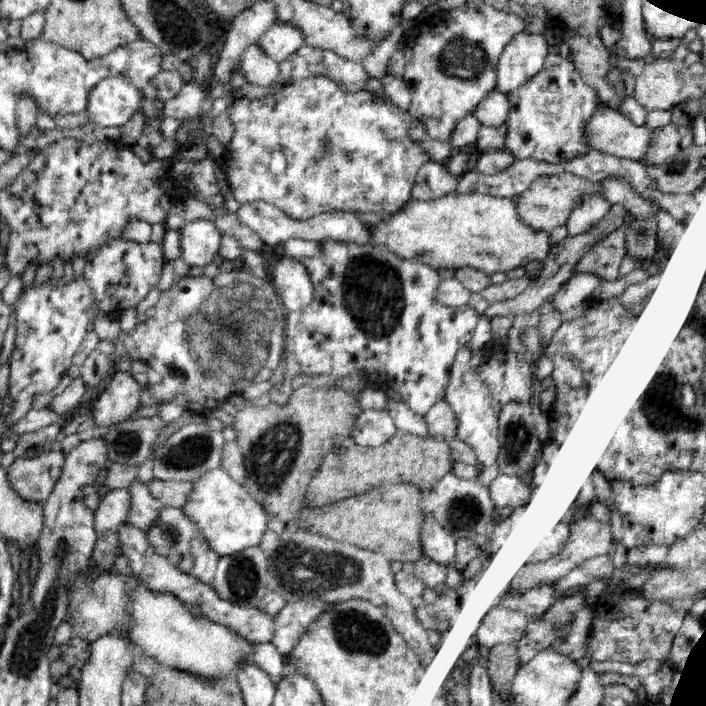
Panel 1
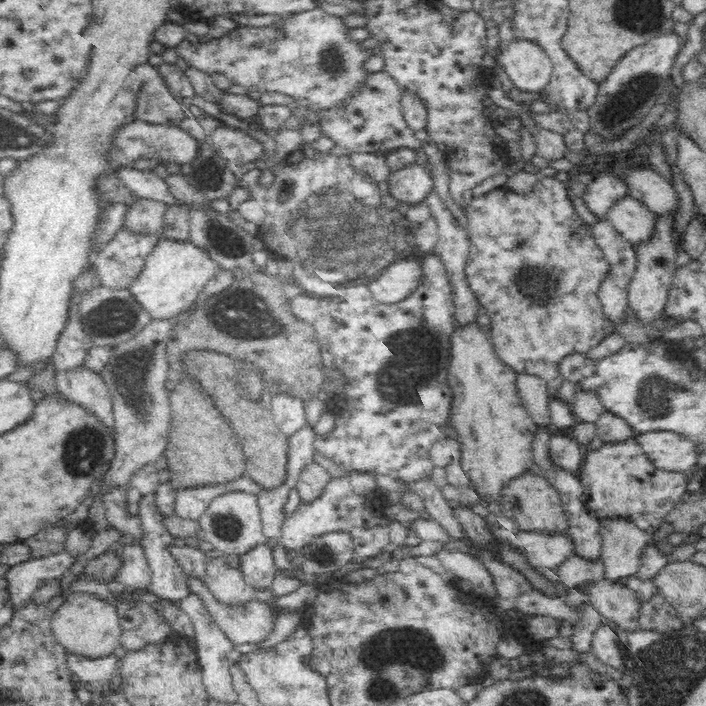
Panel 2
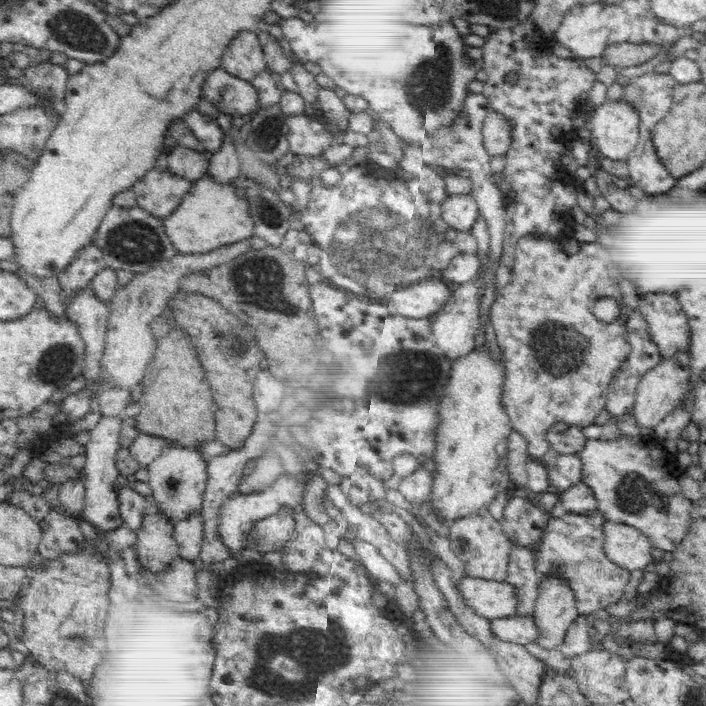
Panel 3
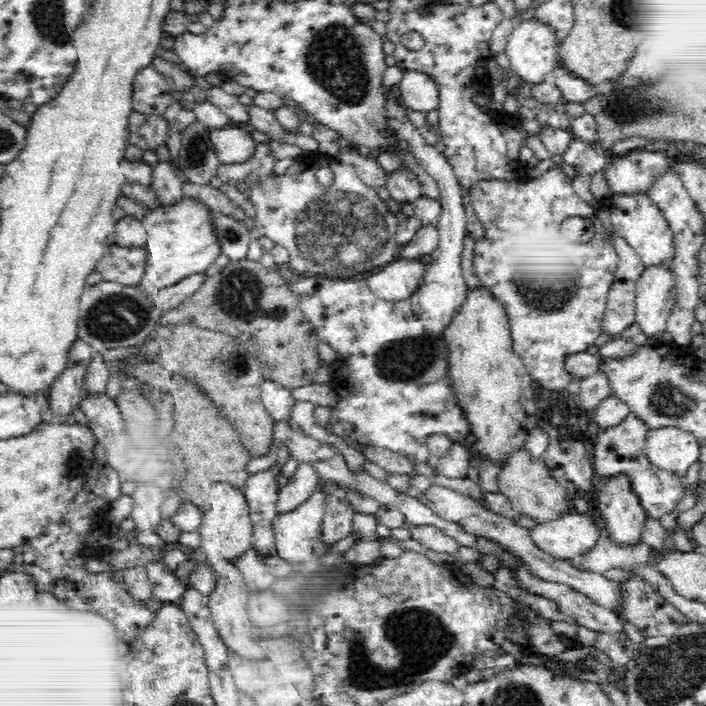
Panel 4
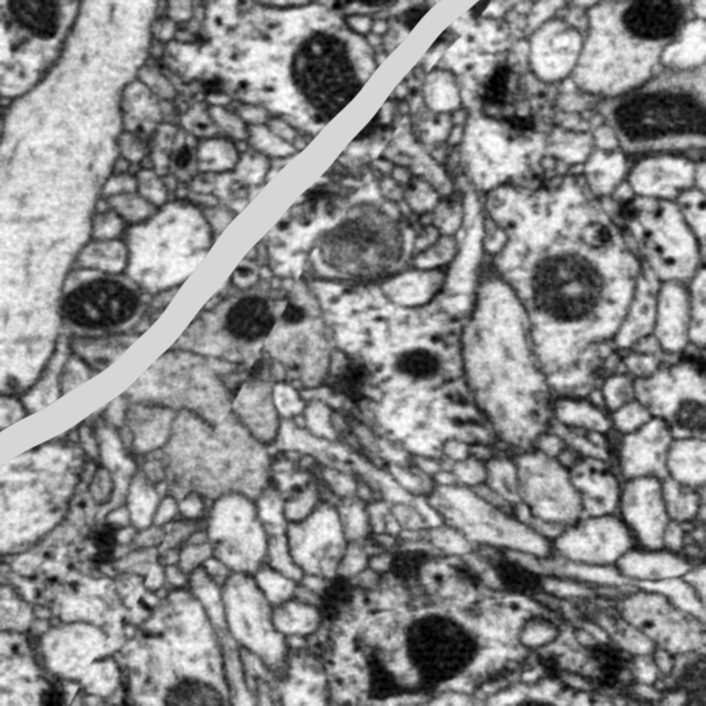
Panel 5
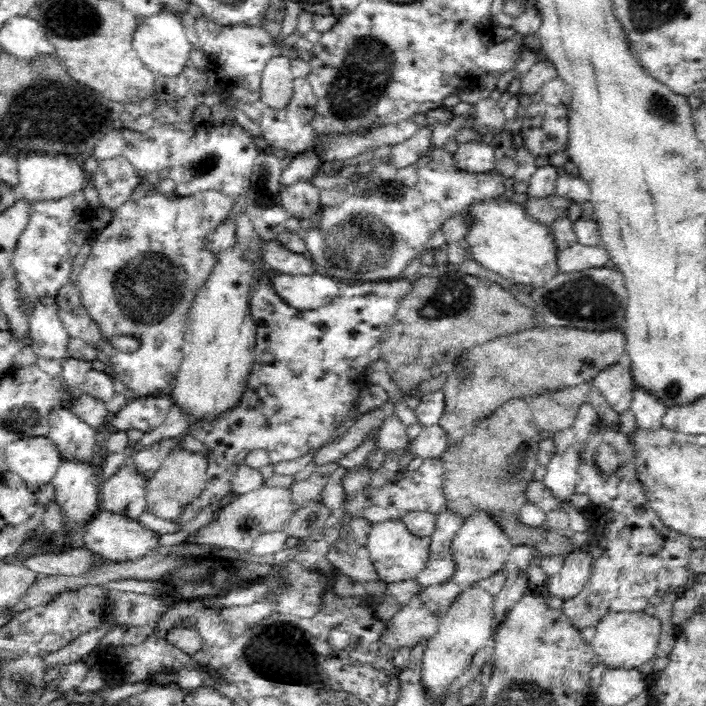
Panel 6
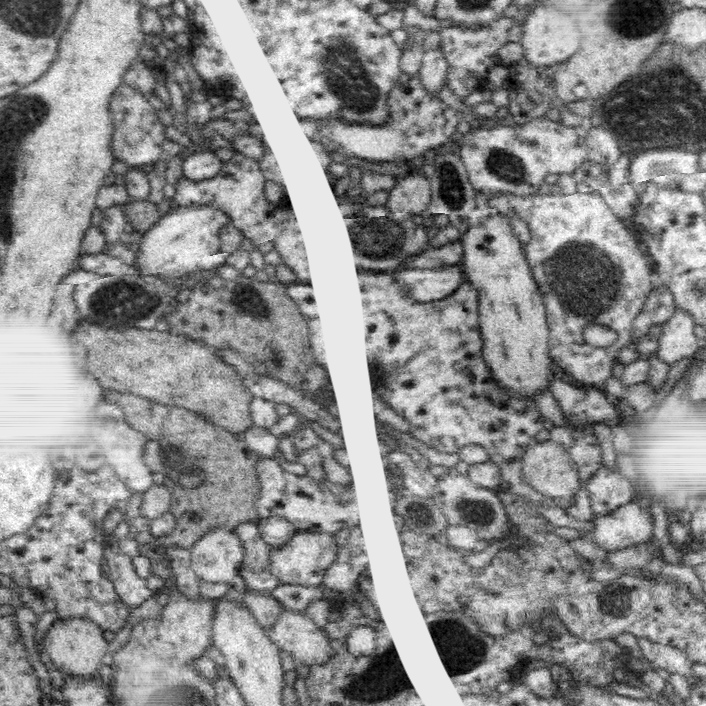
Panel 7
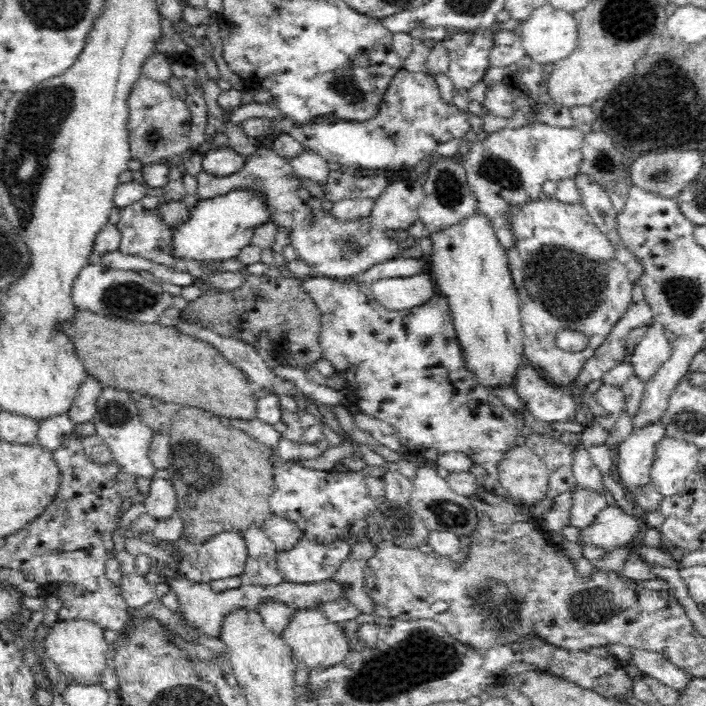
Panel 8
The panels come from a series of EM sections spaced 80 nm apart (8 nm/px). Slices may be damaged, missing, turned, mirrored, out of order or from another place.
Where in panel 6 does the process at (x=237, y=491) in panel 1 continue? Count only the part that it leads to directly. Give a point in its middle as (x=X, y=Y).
(x=505, y=240)

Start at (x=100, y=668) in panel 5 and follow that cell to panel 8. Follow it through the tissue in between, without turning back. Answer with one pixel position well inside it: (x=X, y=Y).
(x=88, y=702)

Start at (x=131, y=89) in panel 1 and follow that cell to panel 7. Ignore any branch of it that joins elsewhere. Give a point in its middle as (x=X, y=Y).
(x=551, y=37)

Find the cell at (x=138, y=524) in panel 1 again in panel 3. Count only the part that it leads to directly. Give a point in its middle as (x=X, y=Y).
(x=191, y=165)

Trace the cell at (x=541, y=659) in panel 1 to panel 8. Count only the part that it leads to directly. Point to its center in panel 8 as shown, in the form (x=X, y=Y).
(x=77, y=646)

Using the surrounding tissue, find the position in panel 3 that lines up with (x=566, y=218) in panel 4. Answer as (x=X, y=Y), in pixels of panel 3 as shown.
(x=599, y=295)

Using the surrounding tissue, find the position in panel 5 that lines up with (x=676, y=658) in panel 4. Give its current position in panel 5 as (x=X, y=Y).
(x=699, y=671)

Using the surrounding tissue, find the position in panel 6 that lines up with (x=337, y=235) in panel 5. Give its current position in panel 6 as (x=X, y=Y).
(x=384, y=235)

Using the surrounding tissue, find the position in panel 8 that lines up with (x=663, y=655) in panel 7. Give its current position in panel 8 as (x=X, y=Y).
(x=646, y=659)

